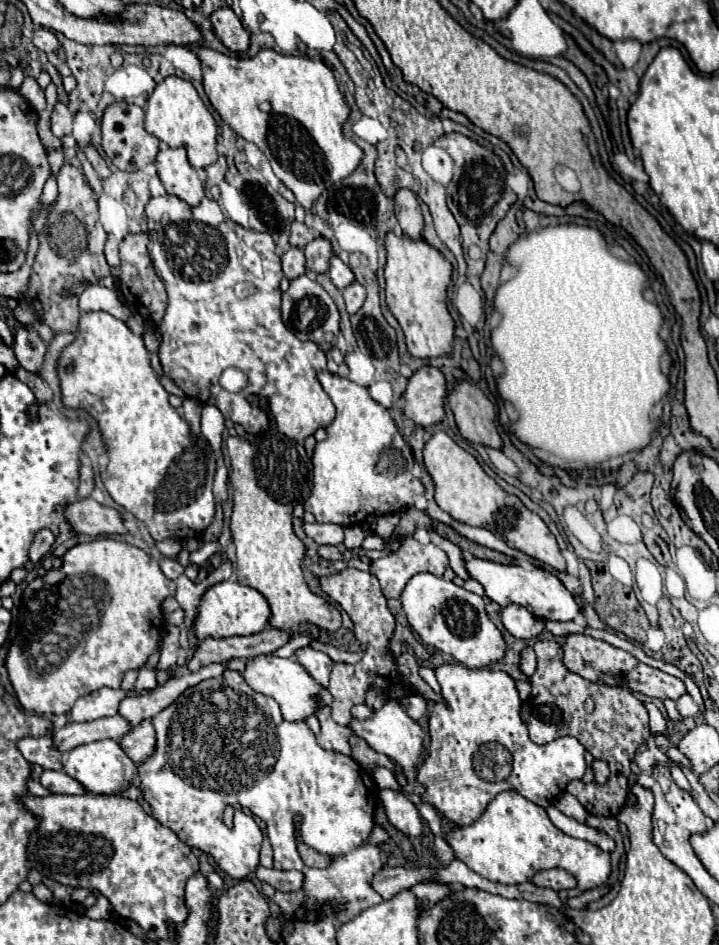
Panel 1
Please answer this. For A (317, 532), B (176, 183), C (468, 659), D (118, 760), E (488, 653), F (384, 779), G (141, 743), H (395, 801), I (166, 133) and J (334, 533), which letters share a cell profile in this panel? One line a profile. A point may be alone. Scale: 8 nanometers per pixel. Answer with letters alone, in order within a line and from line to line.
A J
B
C E
D
F
G
H
I

